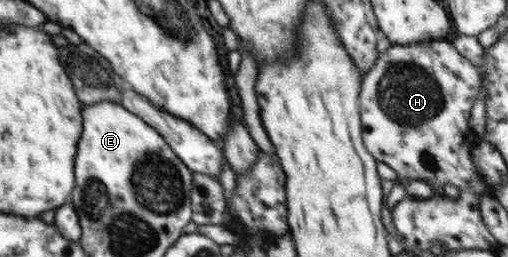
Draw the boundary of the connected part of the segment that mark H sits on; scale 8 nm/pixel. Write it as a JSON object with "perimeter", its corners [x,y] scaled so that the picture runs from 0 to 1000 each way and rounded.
{"perimeter":[[[882,152],[833,160],[811,167],[809,175],[772,175],[762,191],[762,198],[758,198],[758,206],[748,210],[748,218],[736,237],[736,249],[724,268],[724,280],[713,300],[707,424],[709,467],[713,471],[715,490],[713,537],[722,588],[742,626],[754,626],[754,634],[766,642],[766,650],[781,673],[785,700],[823,700],[839,708],[841,716],[854,724],[860,743],[864,743],[868,728],[886,712],[892,724],[902,728],[906,743],[915,739],[915,728],[923,728],[923,739],[931,739],[935,755],[947,755],[947,685],[941,677],[935,630],[927,623],[923,549],[919,549],[925,494],[925,440],[929,409],[941,374],[947,327],[949,304],[945,284],[939,276],[939,265],[919,226],[913,226],[896,191],[896,179],[882,160]]]}

